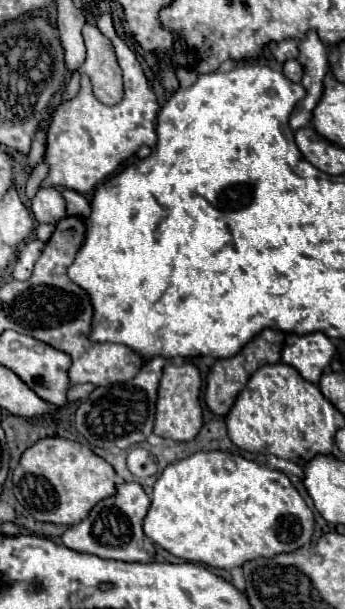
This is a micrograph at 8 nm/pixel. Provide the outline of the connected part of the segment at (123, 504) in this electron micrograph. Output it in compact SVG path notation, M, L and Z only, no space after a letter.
M119 482L117 492L97 502L87 514L87 518L71 526L61 536L61 540L67 548L75 548L77 552L91 552L95 556L123 560L123 562L153 562L155 546L143 534L141 528L149 506L151 506L151 498L145 494L139 482Z

